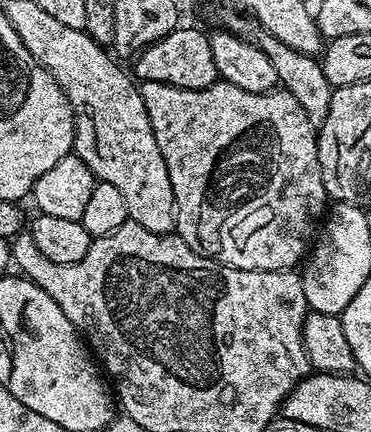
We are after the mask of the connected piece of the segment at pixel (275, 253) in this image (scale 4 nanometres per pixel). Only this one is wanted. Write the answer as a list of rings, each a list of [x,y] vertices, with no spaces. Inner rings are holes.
[[[218,80],[204,89],[182,89],[144,81],[139,93],[161,147],[175,200],[174,232],[190,249],[222,265],[249,271],[288,271],[308,256],[317,226],[329,205],[321,179],[316,126],[309,123],[305,107],[282,87],[267,93],[250,93]]]

